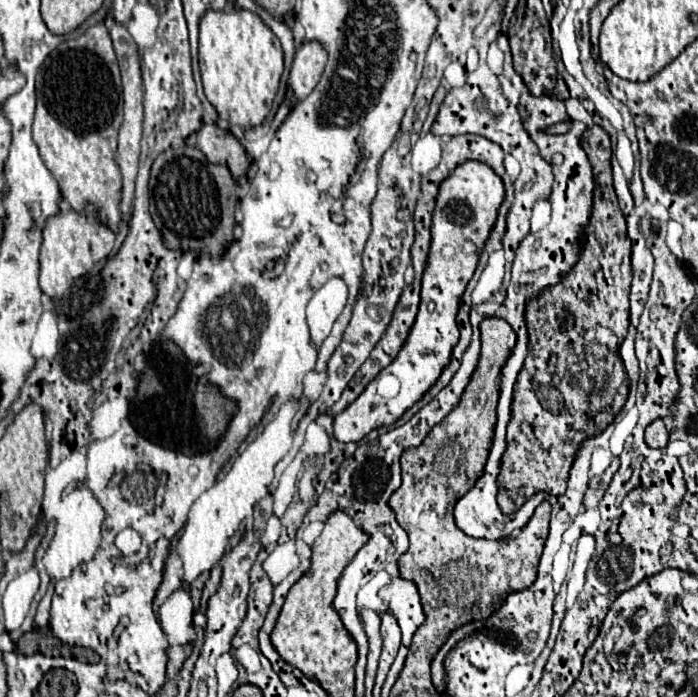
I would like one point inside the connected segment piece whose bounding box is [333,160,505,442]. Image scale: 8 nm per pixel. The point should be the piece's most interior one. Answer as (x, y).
(468, 203)

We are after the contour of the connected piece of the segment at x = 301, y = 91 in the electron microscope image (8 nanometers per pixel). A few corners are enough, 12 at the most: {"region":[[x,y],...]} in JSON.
{"region":[[321,42],[297,48],[289,74],[293,102],[311,94],[327,54]]}

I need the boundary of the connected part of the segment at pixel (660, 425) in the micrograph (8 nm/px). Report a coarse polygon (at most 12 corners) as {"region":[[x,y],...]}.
{"region":[[655,420],[645,430],[651,448],[665,448],[669,430],[663,420]]}

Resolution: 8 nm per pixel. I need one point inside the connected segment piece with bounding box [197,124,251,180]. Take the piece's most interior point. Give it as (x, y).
(220, 147)

